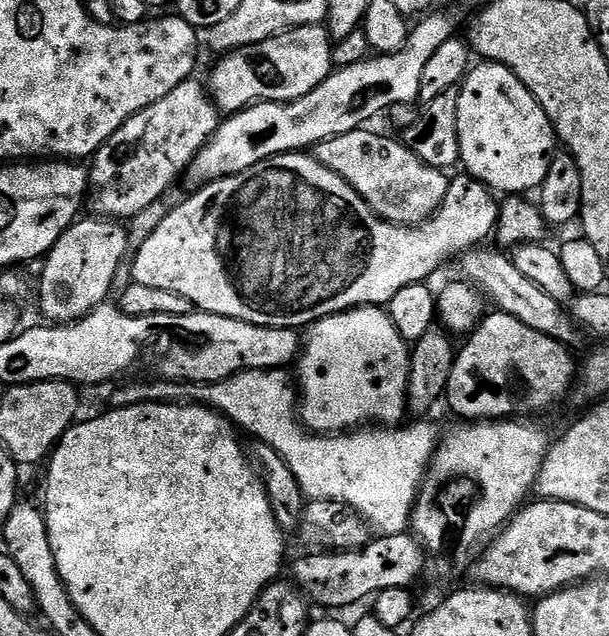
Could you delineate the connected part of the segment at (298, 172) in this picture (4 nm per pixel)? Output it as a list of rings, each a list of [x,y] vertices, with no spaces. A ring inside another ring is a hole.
[[[305,151],[274,156],[271,160],[260,162],[240,174],[229,176],[223,180],[214,180],[210,184],[199,187],[195,192],[198,192],[195,196],[190,196],[183,204],[176,205],[151,230],[150,237],[139,246],[138,253],[134,256],[133,283],[180,294],[184,298],[188,298],[191,305],[199,312],[220,314],[224,318],[236,318],[240,322],[252,322],[256,326],[264,326],[265,328],[292,328],[295,330],[305,330],[318,320],[347,312],[349,308],[389,305],[390,300],[396,298],[397,292],[404,290],[404,286],[429,281],[431,279],[429,276],[445,260],[450,260],[453,256],[454,260],[471,249],[485,245],[485,240],[489,236],[491,239],[492,233],[498,227],[498,210],[500,207],[495,193],[491,192],[489,188],[485,188],[479,180],[473,180],[471,176],[459,174],[458,177],[455,178],[454,176],[449,181],[447,196],[437,212],[425,223],[417,226],[391,224],[382,220],[340,174],[334,173],[332,169],[322,165],[313,155],[307,154]]]

